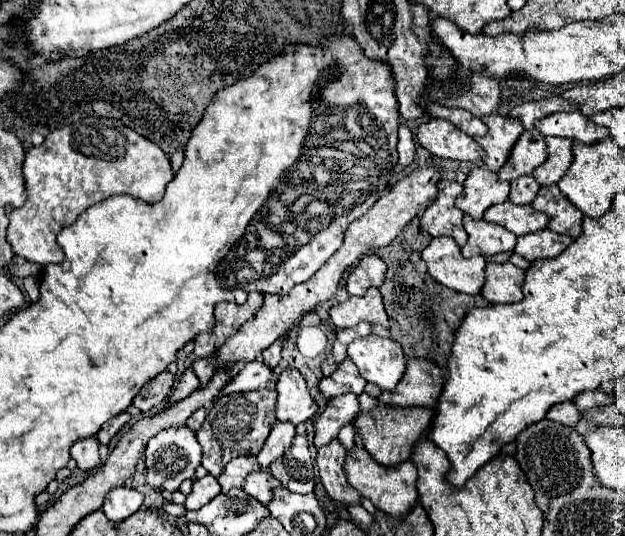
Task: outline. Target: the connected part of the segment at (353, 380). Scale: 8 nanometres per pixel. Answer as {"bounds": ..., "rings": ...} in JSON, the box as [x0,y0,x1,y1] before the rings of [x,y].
{"bounds":[318,358,366,398],"rings":[[[346,358],[342,364],[338,364],[338,368],[334,370],[334,374],[324,376],[320,380],[320,384],[318,384],[320,392],[326,398],[336,398],[336,396],[346,394],[346,392],[362,394],[364,386],[366,386],[366,380],[360,376],[358,366],[350,358]]]}

